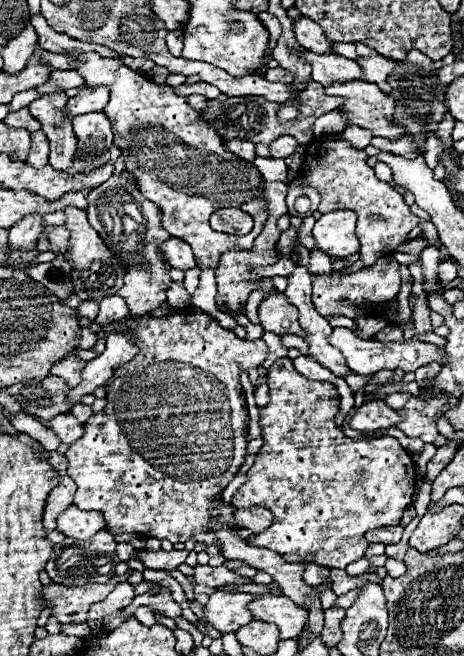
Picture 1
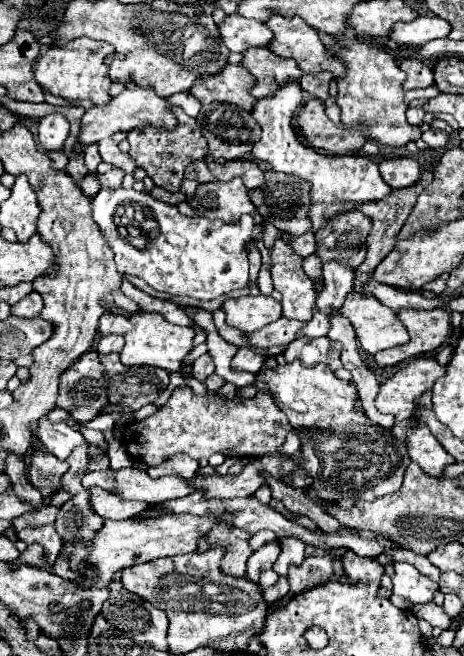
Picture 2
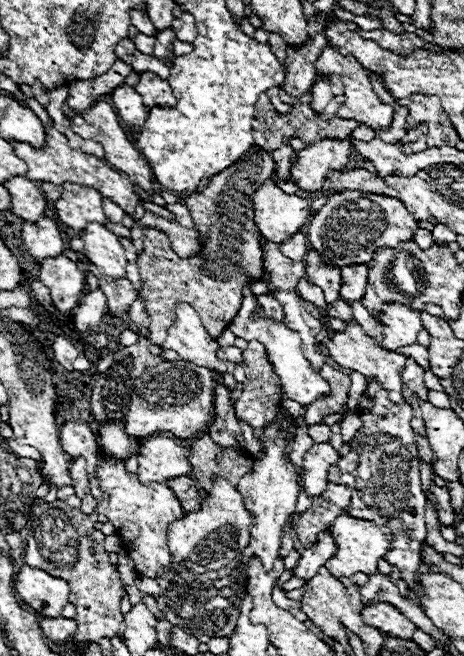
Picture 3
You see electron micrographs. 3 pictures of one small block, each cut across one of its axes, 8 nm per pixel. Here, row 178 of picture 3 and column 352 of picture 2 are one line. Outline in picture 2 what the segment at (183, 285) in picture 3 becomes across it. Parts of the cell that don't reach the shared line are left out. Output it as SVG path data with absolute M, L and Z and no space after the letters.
M360 210L344 212L334 220L328 220L316 232L318 258L322 262L338 260L344 266L358 268L366 256L366 236L370 234L372 218L364 216Z

